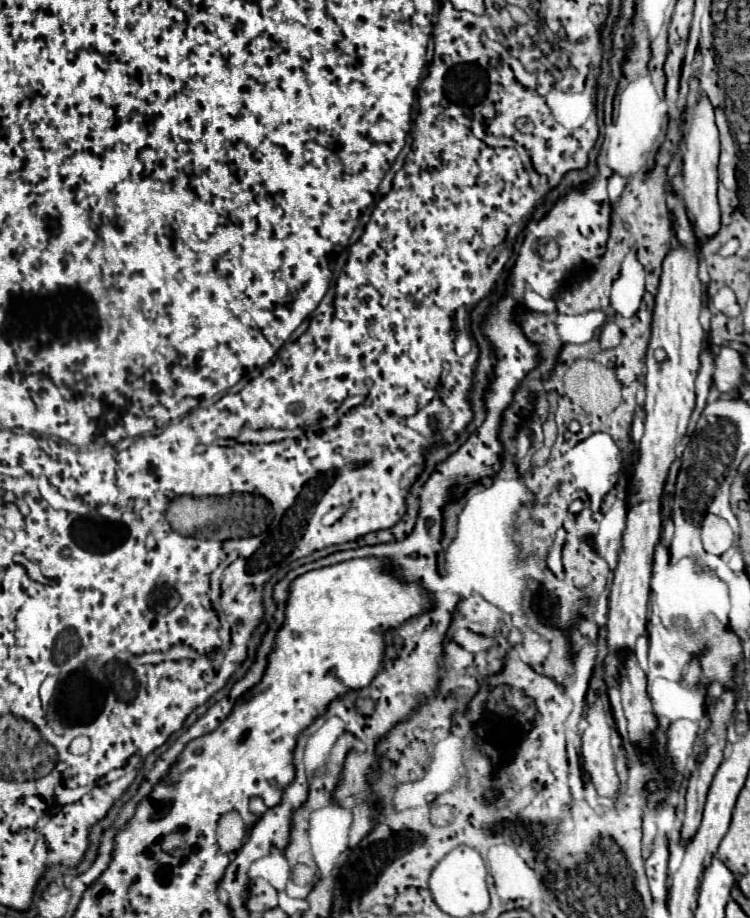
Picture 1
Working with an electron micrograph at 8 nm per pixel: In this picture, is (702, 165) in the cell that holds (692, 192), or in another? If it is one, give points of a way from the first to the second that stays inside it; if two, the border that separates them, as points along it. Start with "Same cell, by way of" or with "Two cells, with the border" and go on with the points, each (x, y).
Same cell, by way of (697, 178)

